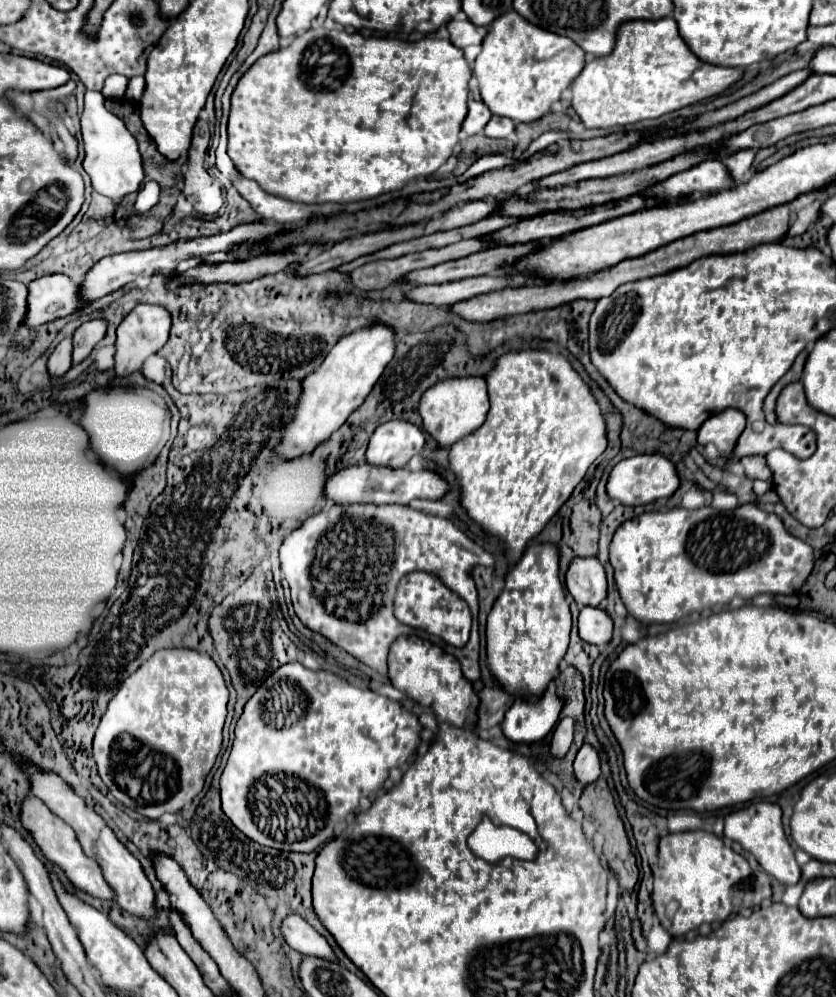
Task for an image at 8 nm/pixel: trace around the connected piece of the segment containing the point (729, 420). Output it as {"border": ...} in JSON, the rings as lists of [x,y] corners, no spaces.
{"border":[[[730,407],[720,415],[712,415],[698,429],[698,443],[714,443],[724,457],[732,457],[732,449],[746,427],[746,415]]]}

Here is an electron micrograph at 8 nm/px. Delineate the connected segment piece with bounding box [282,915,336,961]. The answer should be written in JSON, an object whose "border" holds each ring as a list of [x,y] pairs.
{"border":[[[288,915],[282,923],[282,933],[284,933],[286,943],[292,949],[300,951],[302,955],[336,961],[336,955],[334,955],[330,943],[300,915]]]}

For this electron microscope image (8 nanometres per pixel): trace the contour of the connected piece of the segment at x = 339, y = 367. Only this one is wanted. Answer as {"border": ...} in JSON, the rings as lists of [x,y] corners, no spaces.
{"border":[[[372,323],[340,337],[322,365],[304,379],[294,419],[286,425],[286,433],[276,447],[276,453],[292,459],[304,453],[312,453],[316,445],[326,441],[348,419],[348,415],[362,405],[362,401],[368,397],[374,383],[382,375],[384,367],[394,357],[394,351],[396,331],[394,327],[384,323]]]}

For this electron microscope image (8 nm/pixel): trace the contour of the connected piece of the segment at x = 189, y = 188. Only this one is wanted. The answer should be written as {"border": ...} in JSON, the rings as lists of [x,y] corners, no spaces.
{"border":[[[202,121],[196,125],[196,135],[192,137],[192,147],[190,147],[190,159],[188,159],[188,169],[184,173],[184,189],[182,193],[186,199],[194,205],[194,209],[200,215],[212,217],[216,211],[222,207],[222,193],[220,193],[220,183],[216,177],[212,177],[206,167],[206,151],[208,151],[208,127],[204,127]]]}

